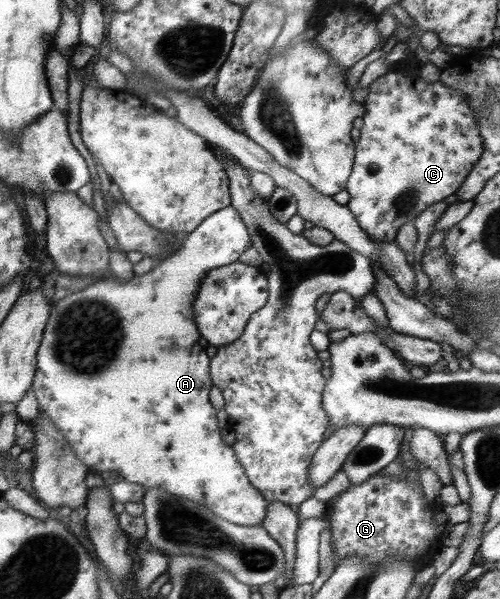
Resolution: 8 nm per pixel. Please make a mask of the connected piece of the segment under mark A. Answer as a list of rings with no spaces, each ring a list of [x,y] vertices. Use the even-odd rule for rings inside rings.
[[[228,205],[228,207],[222,207],[222,209],[218,209],[218,211],[203,219],[194,231],[186,235],[185,240],[182,241],[182,246],[172,256],[162,259],[160,264],[152,268],[152,271],[148,271],[144,275],[132,276],[130,280],[124,281],[114,277],[98,279],[86,288],[69,293],[60,300],[52,300],[50,318],[46,321],[42,342],[40,342],[38,354],[36,354],[37,363],[32,391],[36,395],[39,411],[44,411],[44,415],[50,417],[52,423],[58,427],[58,431],[64,435],[68,447],[74,451],[76,459],[82,461],[82,464],[86,467],[90,467],[97,472],[118,471],[119,475],[124,477],[124,481],[141,485],[147,491],[150,491],[150,489],[170,491],[170,495],[180,497],[180,499],[190,499],[192,503],[206,507],[208,511],[212,511],[214,515],[218,515],[218,517],[222,517],[230,523],[243,526],[262,526],[262,520],[264,520],[264,514],[266,514],[266,508],[268,508],[268,501],[250,483],[232,446],[226,445],[222,440],[217,424],[217,410],[210,404],[208,399],[208,393],[213,387],[209,371],[210,358],[207,357],[205,349],[202,349],[198,342],[201,335],[198,332],[196,320],[194,320],[194,306],[192,306],[194,305],[194,299],[196,299],[196,293],[200,289],[200,283],[208,275],[208,271],[238,261],[240,255],[246,249],[250,249],[250,245],[253,245],[253,243],[246,225],[242,222],[240,213],[234,207]]]

